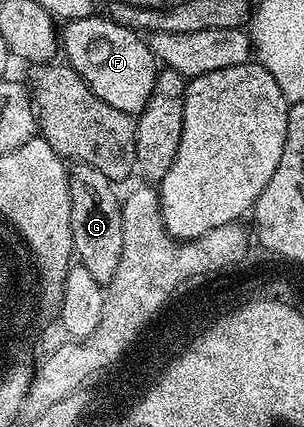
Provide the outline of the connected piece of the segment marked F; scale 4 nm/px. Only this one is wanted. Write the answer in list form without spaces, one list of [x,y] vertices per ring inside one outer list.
[[[108,16],[66,21],[59,34],[59,46],[64,61],[77,71],[91,92],[119,112],[139,115],[145,111],[147,100],[155,88],[159,63],[148,48],[146,39],[128,26],[120,26]]]

